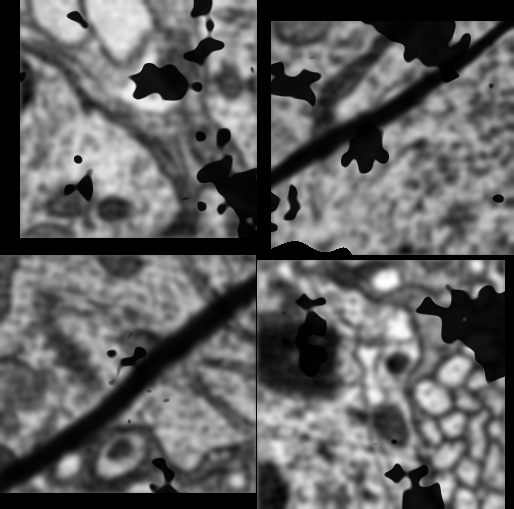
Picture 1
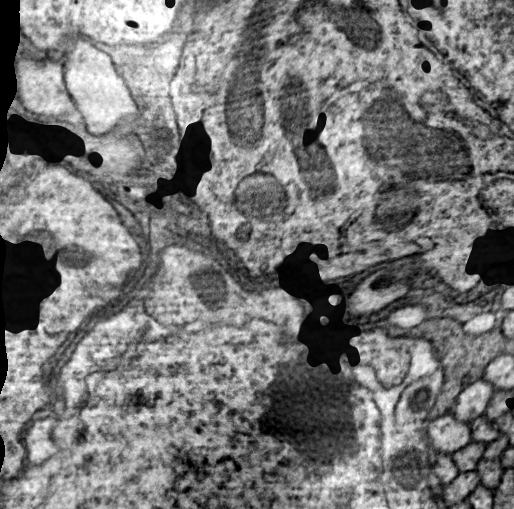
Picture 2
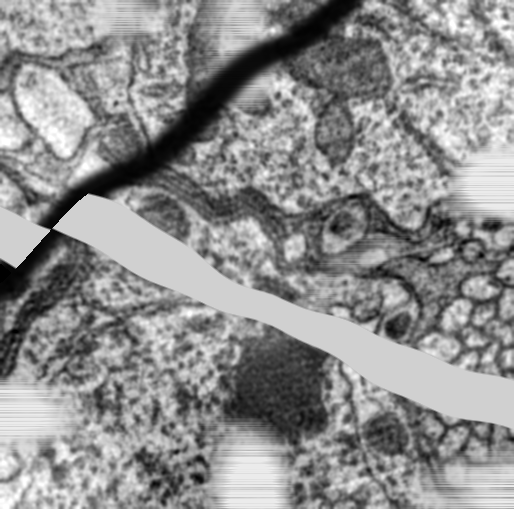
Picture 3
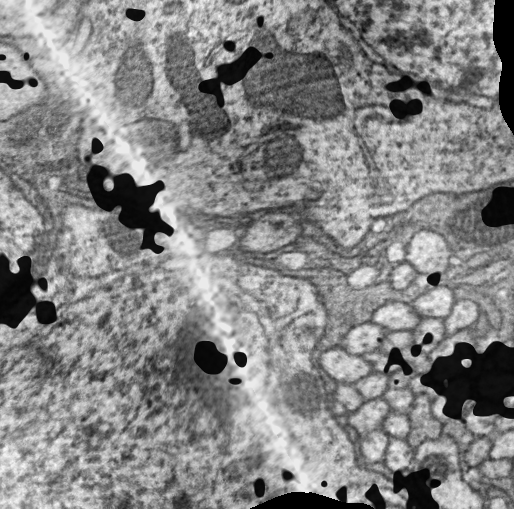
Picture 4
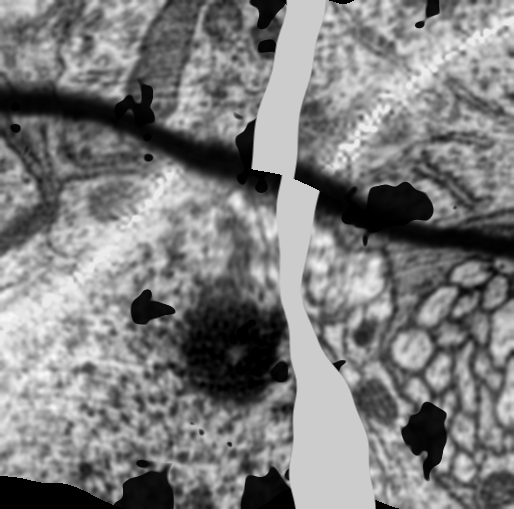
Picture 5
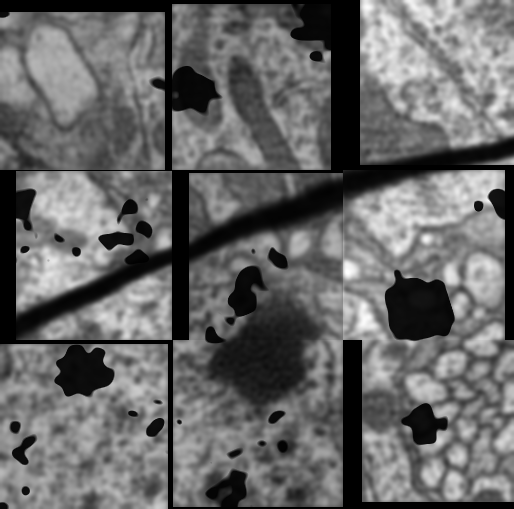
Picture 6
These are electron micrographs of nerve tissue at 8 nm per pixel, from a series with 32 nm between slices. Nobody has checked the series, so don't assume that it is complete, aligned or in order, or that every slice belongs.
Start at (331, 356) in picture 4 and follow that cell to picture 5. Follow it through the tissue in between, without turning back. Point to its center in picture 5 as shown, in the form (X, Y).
(411, 350)

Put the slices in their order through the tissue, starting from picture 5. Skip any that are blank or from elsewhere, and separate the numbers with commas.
5, 1, 3, 2, 6, 4

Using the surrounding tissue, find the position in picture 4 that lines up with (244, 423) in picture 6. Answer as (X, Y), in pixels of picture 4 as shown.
(208, 441)

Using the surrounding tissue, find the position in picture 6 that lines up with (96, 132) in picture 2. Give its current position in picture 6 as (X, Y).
(62, 123)

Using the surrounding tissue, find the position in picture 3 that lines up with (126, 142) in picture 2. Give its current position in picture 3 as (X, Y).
(98, 157)

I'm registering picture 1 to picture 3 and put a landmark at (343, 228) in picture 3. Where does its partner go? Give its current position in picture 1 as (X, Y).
(117, 456)

